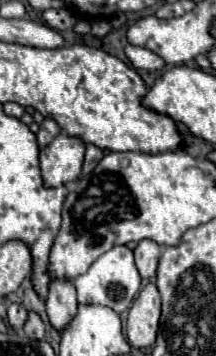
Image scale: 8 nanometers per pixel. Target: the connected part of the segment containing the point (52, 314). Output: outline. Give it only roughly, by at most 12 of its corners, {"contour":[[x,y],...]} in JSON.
{"contour":[[53,280],[47,314],[63,330],[77,314],[77,292],[71,280]]}

